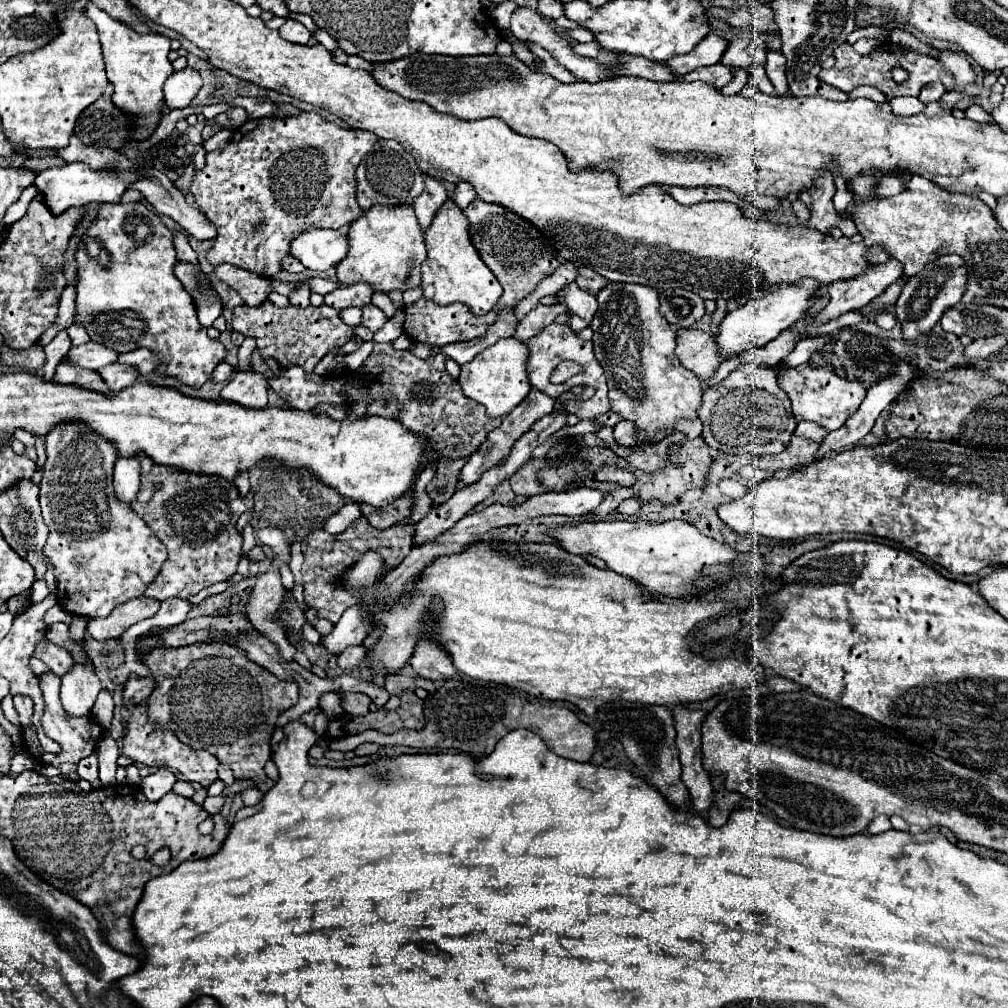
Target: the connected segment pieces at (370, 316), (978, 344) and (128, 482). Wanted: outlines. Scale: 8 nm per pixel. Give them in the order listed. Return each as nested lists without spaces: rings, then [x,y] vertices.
[[[373,304],[363,306],[363,314],[361,314],[361,324],[367,326],[371,332],[377,332],[379,328],[383,328],[383,324],[387,322],[387,316]]]
[[[991,336],[991,338],[983,338],[983,340],[973,340],[965,350],[963,356],[965,358],[975,358],[975,360],[983,360],[989,358],[991,354],[995,354],[997,350],[1001,350],[1007,344],[1007,336]]]
[[[117,458],[115,462],[115,476],[113,476],[113,486],[115,486],[115,496],[131,506],[139,494],[139,458]]]

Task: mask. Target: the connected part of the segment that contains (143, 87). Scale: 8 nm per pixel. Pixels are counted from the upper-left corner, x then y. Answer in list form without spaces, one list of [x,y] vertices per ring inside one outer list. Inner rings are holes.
[[[87,4],[83,14],[93,20],[93,24],[99,30],[99,40],[103,46],[103,56],[105,56],[105,66],[107,66],[107,78],[115,86],[113,92],[113,104],[127,110],[129,114],[135,114],[137,120],[135,124],[139,126],[133,132],[133,140],[145,140],[151,136],[153,128],[161,120],[161,110],[163,110],[163,84],[165,80],[173,74],[173,66],[167,58],[169,54],[169,44],[171,40],[163,34],[149,32],[149,34],[139,34],[131,30],[131,26],[123,24],[121,20],[111,18],[107,12],[97,8],[95,4]]]

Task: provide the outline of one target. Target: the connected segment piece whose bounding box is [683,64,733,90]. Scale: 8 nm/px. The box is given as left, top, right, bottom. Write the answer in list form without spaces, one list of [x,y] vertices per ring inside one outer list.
[[[713,64],[713,66],[707,66],[707,68],[697,68],[693,72],[689,72],[683,80],[691,82],[691,80],[701,80],[701,82],[707,82],[711,86],[715,86],[717,90],[721,90],[727,82],[731,82],[733,74],[731,74],[731,68],[729,66],[723,66],[723,64]]]

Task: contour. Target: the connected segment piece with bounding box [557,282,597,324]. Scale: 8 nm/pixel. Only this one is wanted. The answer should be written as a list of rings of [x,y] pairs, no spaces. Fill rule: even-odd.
[[[575,282],[567,284],[557,292],[557,302],[565,304],[569,314],[575,314],[583,318],[587,324],[593,320],[595,310],[597,310],[597,300],[589,292],[583,292]]]

